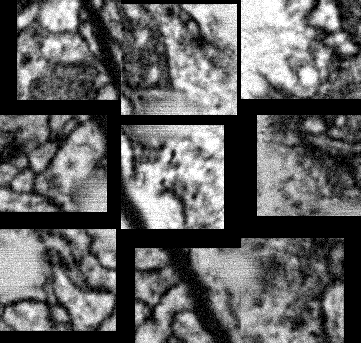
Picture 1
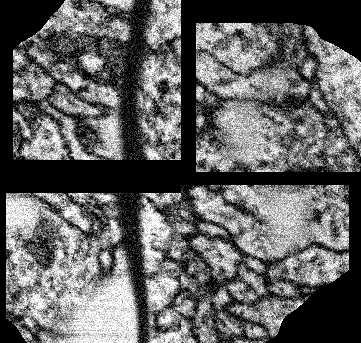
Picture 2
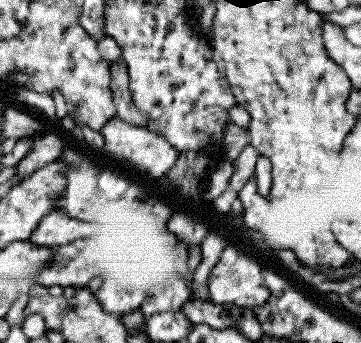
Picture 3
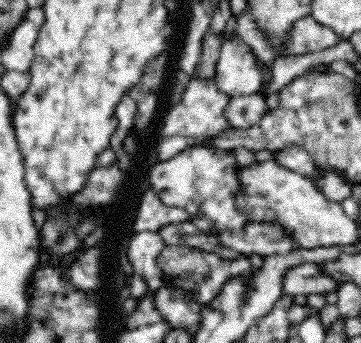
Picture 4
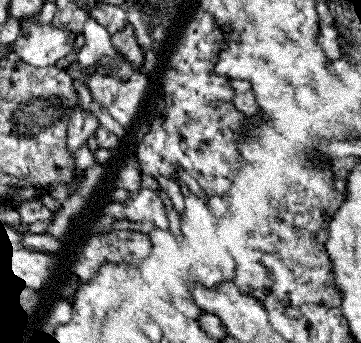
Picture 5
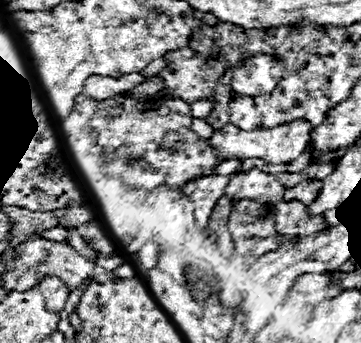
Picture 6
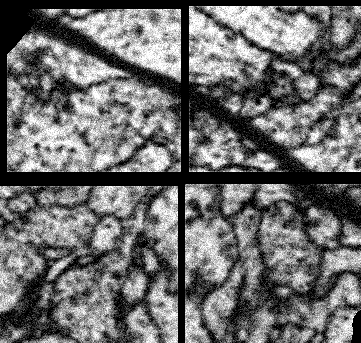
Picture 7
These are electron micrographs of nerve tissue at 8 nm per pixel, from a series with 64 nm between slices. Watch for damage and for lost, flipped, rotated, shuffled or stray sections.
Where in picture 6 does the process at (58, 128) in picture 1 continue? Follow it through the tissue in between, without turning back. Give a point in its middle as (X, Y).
(35, 258)

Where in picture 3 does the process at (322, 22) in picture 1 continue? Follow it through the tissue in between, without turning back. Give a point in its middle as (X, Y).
(360, 66)

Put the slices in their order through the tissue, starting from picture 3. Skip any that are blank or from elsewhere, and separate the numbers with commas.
3, 7, 4, 6, 2, 5, 1

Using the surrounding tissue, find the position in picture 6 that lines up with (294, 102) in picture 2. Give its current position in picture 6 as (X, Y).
(182, 30)

